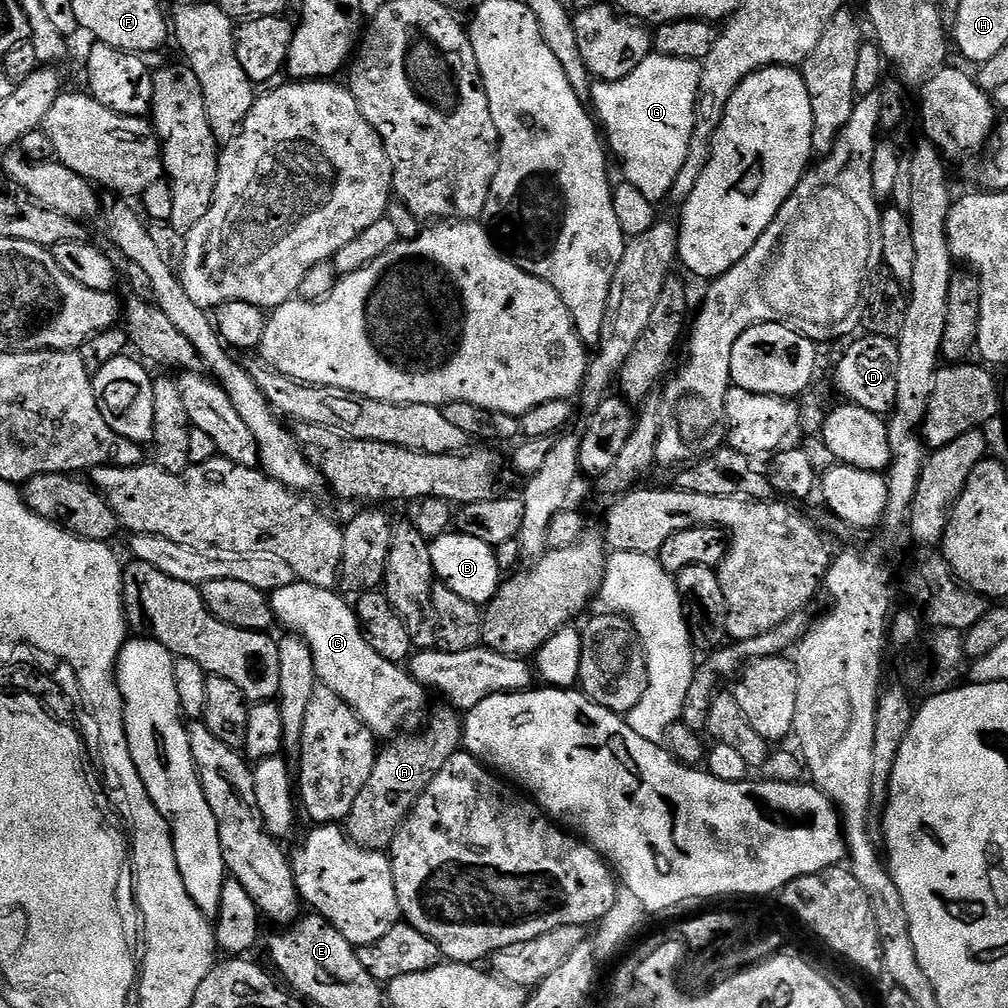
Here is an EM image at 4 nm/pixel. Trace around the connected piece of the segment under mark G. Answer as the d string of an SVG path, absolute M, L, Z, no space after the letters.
M653 54L647 56L643 62L638 65L635 70L626 78L621 80L610 80L607 82L596 82L590 88L590 104L594 109L595 119L598 121L599 127L602 129L603 139L606 141L606 148L609 153L620 163L620 168L624 171L623 179L630 186L634 186L639 193L644 194L645 198L659 202L667 197L670 186L674 186L674 178L678 178L678 170L682 170L682 162L686 162L686 150L690 150L690 138L694 134L694 98L698 98L698 78L700 77L700 66L695 60L683 60L682 58L670 58L669 56L661 56Z

